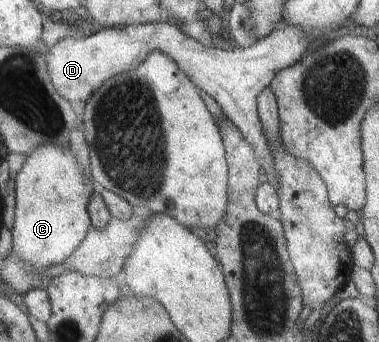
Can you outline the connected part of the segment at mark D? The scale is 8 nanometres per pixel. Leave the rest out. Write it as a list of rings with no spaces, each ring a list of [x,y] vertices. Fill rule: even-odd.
[[[165,19],[155,24],[138,24],[133,26],[120,26],[113,28],[91,29],[91,35],[84,38],[66,38],[57,43],[51,50],[44,54],[49,72],[62,97],[75,106],[82,107],[86,101],[93,97],[92,93],[104,85],[106,79],[115,75],[126,73],[136,69],[153,51],[163,51],[169,55],[190,76],[195,84],[212,97],[222,109],[223,113],[230,118],[236,127],[245,135],[254,147],[254,151],[264,167],[264,179],[277,184],[277,172],[273,167],[273,157],[264,133],[262,120],[259,115],[258,95],[270,86],[277,77],[278,72],[298,63],[306,53],[308,44],[313,39],[307,36],[299,27],[284,25],[282,29],[274,31],[269,36],[260,38],[256,45],[251,48],[236,47],[232,50],[221,50],[212,46],[206,47],[197,42],[193,37],[183,32],[178,26],[170,25]]]

